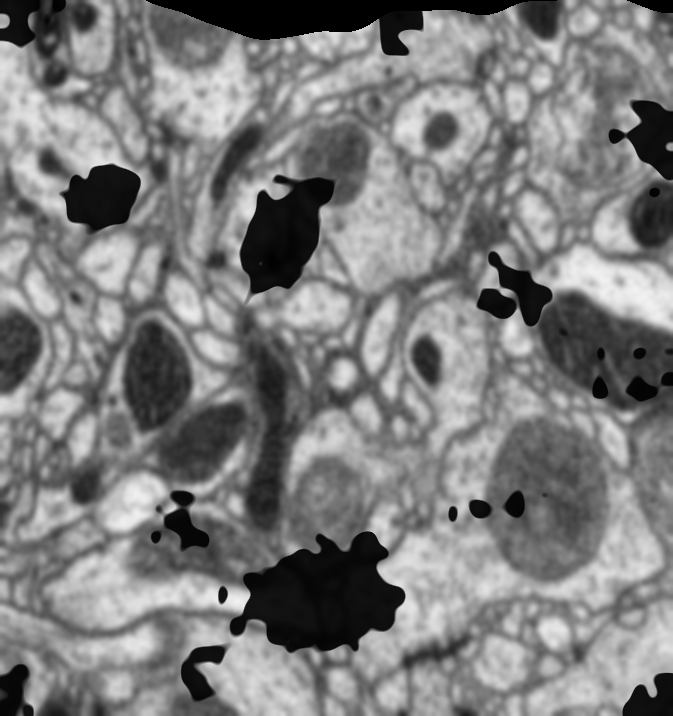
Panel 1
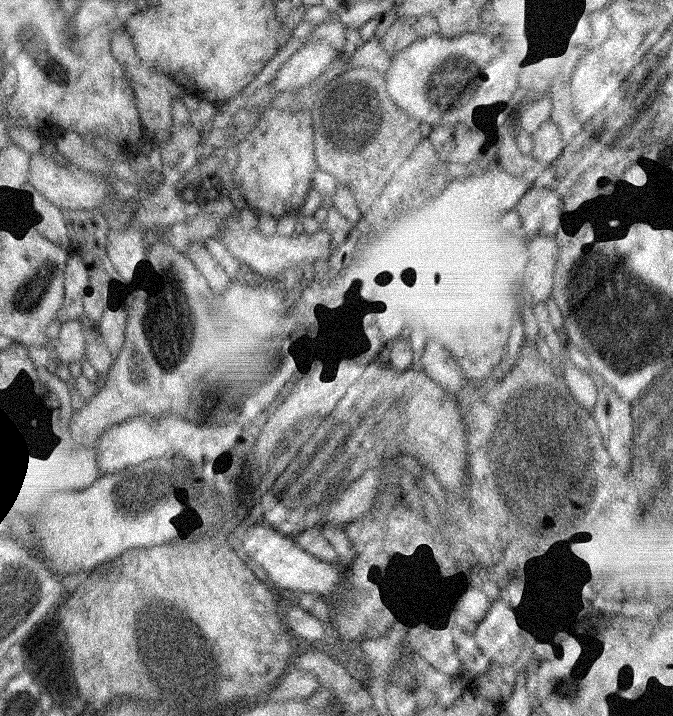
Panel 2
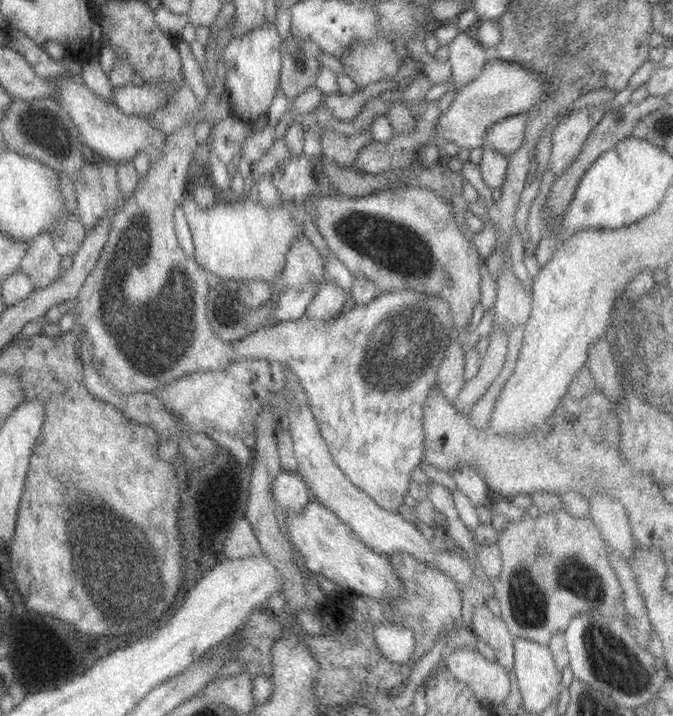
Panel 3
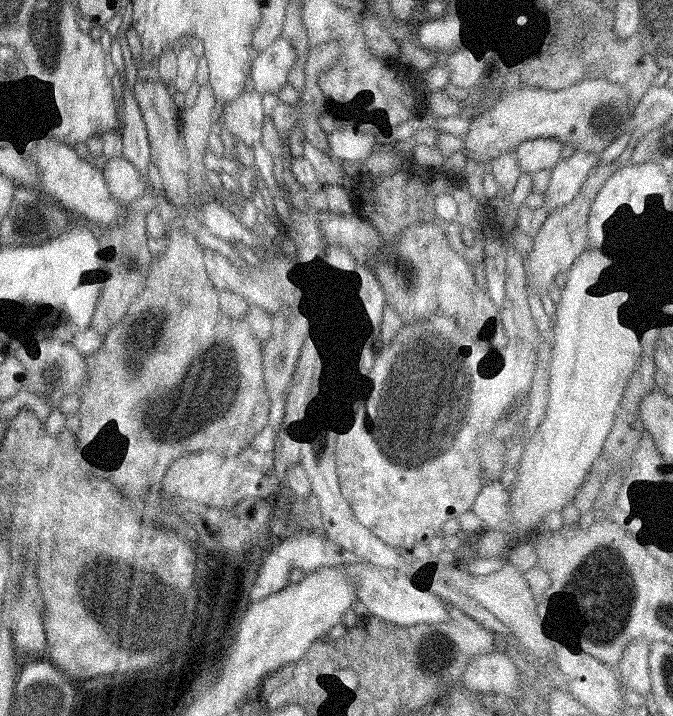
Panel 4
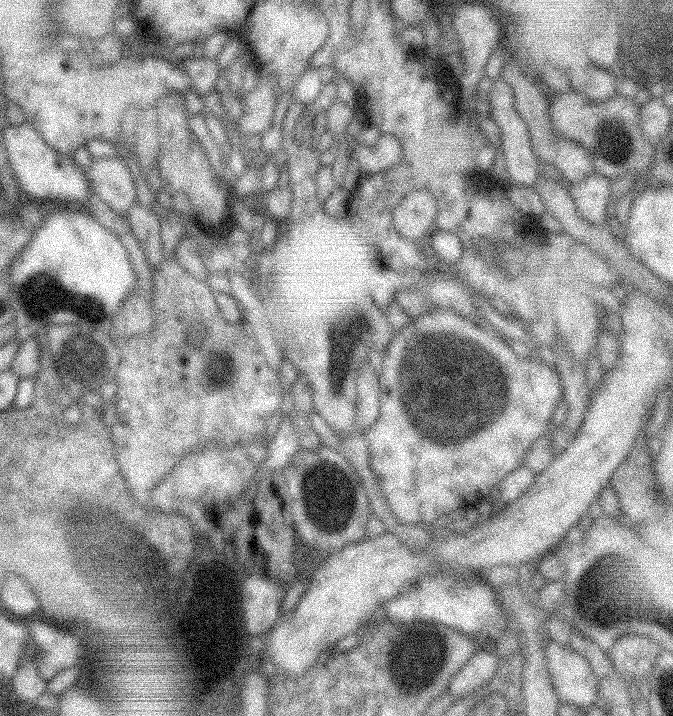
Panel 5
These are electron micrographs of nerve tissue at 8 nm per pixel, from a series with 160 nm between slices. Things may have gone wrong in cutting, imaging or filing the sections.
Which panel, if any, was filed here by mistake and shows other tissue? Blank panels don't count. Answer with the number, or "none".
none

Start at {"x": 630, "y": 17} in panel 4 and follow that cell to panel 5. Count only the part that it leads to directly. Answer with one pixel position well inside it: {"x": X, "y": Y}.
{"x": 602, "y": 49}

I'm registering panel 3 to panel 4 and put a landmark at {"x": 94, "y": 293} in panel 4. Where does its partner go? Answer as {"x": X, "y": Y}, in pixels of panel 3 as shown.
{"x": 88, "y": 216}

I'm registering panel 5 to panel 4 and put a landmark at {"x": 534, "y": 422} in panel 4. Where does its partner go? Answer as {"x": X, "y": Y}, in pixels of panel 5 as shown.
{"x": 568, "y": 420}

